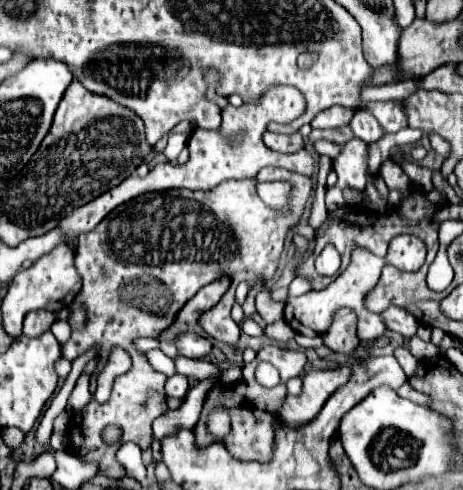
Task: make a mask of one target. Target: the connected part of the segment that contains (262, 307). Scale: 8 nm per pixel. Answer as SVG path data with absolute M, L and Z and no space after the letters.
M263 287L259 291L259 295L257 295L257 311L259 311L259 315L263 317L263 321L267 325L273 323L273 321L283 319L283 307L285 307L283 301L273 301L271 299L271 293L269 293L267 287Z

